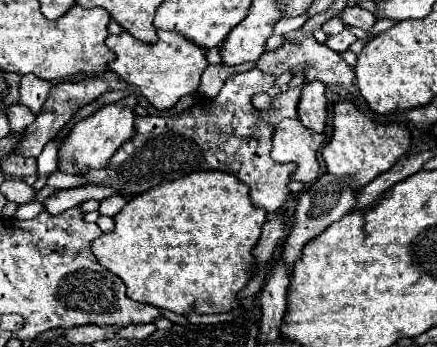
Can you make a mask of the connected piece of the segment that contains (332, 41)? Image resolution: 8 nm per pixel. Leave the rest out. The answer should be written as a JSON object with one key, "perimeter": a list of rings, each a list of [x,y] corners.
{"perimeter":[[[344,28],[340,34],[330,36],[324,44],[326,44],[328,48],[332,48],[334,52],[344,52],[344,50],[348,50],[350,44],[354,44],[354,42],[356,42],[356,36],[350,32],[350,28]]]}

